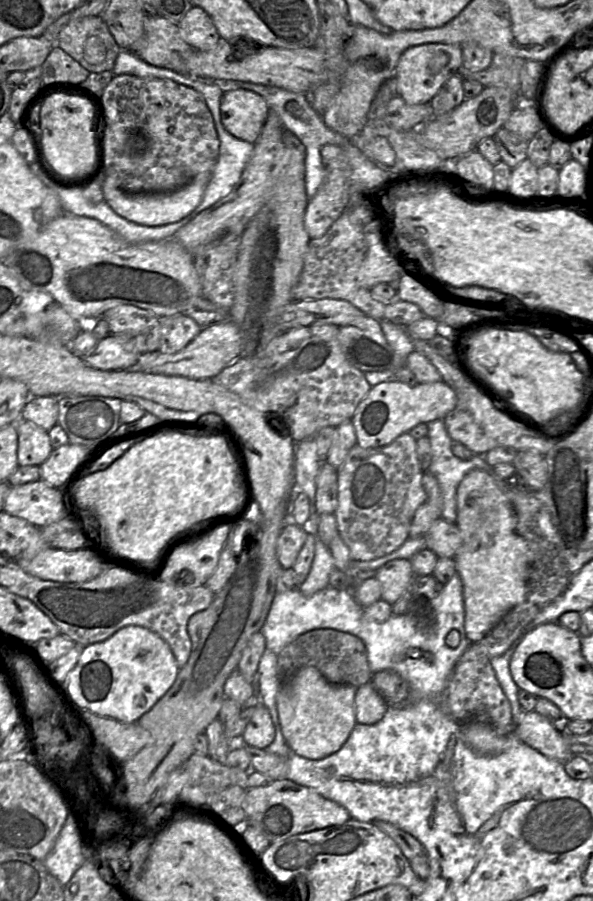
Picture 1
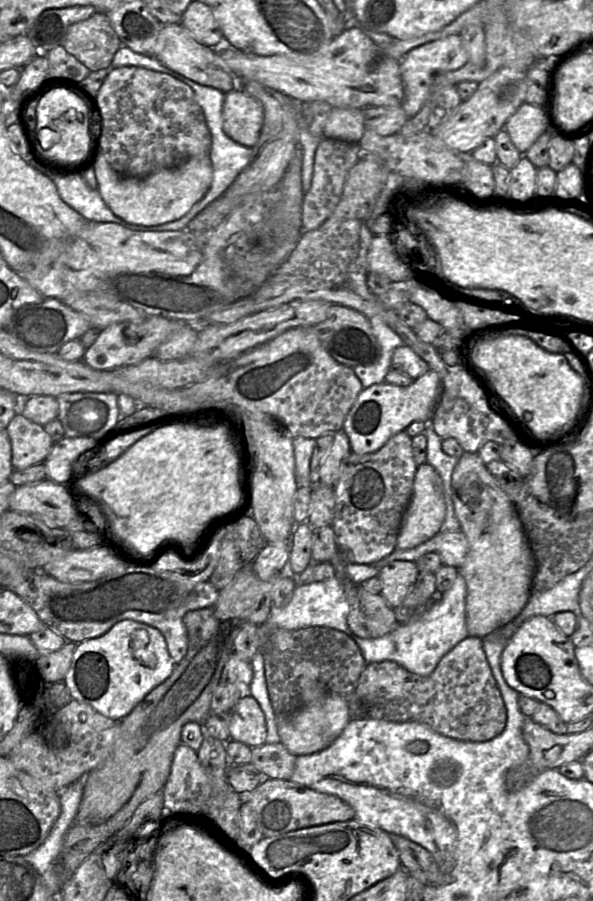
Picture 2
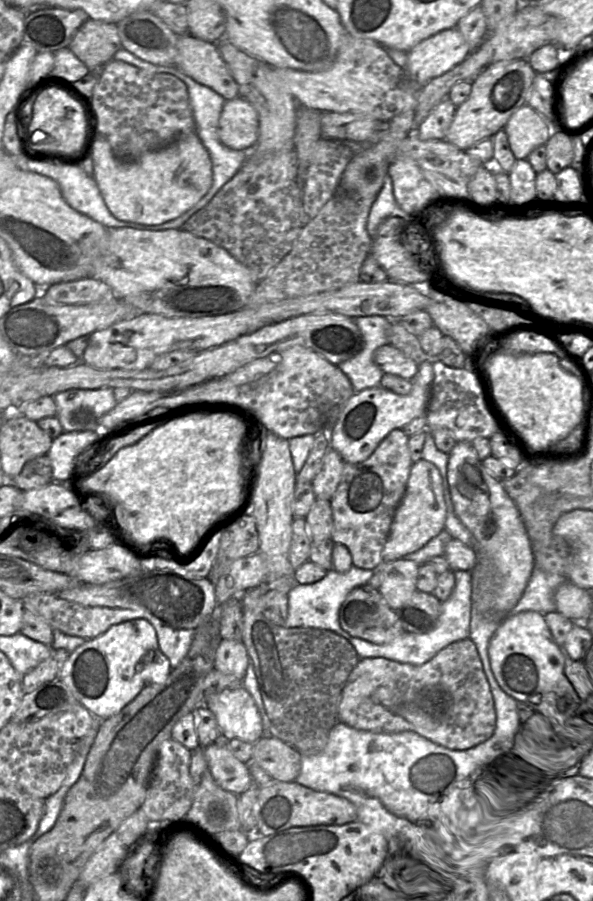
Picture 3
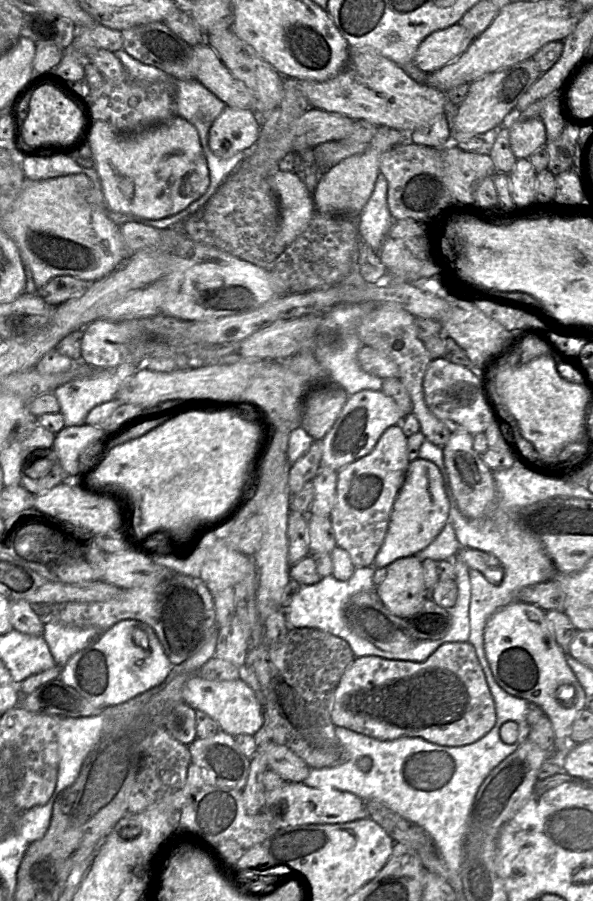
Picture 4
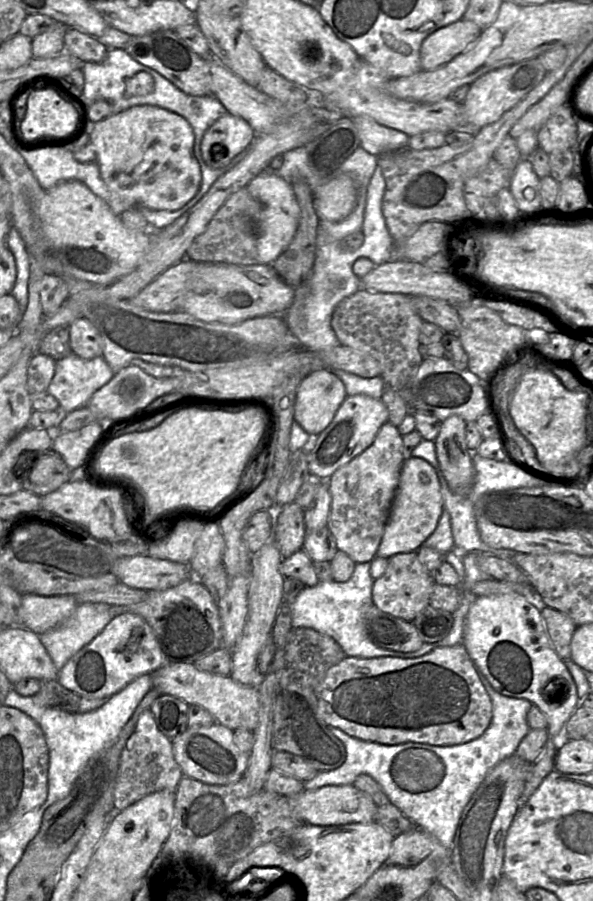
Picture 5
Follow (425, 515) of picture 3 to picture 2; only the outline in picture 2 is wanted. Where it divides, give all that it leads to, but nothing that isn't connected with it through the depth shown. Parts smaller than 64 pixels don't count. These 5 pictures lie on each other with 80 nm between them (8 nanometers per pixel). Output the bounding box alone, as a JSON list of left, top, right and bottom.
[396,464,446,549]

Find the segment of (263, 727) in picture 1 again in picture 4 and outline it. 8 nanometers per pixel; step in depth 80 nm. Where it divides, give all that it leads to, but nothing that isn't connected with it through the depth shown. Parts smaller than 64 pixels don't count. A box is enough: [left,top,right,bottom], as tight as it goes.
[182,674,262,736]

